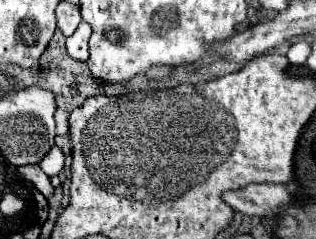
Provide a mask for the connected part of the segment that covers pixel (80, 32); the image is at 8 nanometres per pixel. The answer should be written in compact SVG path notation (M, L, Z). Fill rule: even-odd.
M81 22L79 28L75 30L73 36L67 38L67 54L73 58L73 60L79 60L79 62L87 62L87 42L91 38L91 26L87 22Z

